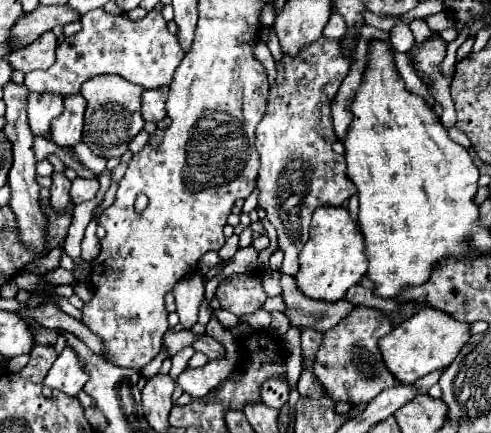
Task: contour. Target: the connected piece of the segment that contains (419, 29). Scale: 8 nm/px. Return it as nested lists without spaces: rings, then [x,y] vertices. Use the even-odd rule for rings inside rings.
[[[414,19],[410,23],[410,29],[412,29],[412,33],[414,33],[414,37],[416,37],[418,43],[424,43],[424,41],[428,41],[428,37],[432,37],[432,31],[424,23],[424,19]]]

